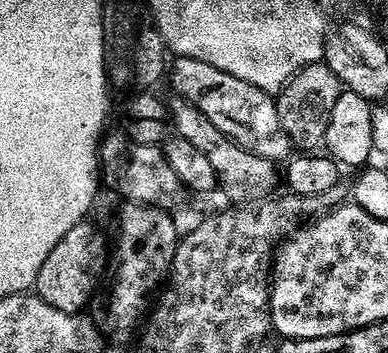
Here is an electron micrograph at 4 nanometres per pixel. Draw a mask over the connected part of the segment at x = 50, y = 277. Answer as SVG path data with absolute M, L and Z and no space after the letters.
M90 222L73 226L73 230L69 230L69 234L65 234L65 238L61 238L61 242L49 250L49 258L41 262L41 270L35 279L34 295L49 302L49 306L57 306L57 310L82 313L92 303L96 295L95 287L98 284L100 287L101 277L108 264L109 244L103 241L102 234Z

